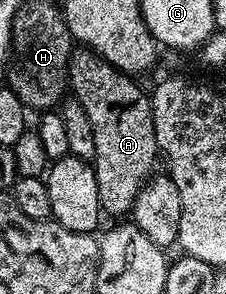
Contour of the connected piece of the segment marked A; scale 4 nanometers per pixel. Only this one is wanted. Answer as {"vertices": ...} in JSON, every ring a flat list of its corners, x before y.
{"vertices":[[88,49,74,50,73,58,69,60,68,86,71,88,72,98,77,99,87,113,95,135,95,155,91,162,97,173,101,209,106,216,128,216,133,210,135,197,154,174,153,166,156,165,157,159,159,163,159,148,153,124,153,105,147,91,137,83,140,82,136,78,126,75,123,71,115,70,107,60,101,59]]}

